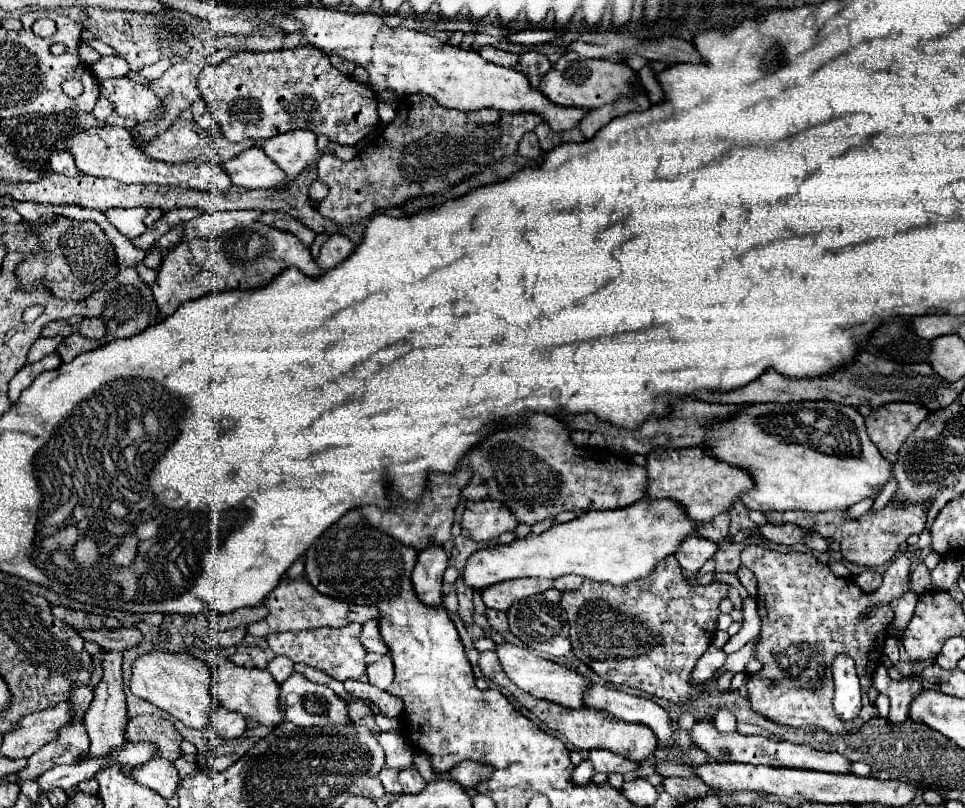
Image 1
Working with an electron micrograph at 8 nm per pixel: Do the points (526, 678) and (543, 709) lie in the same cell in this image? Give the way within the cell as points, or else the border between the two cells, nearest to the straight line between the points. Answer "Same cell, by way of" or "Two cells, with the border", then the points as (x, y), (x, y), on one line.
Two cells, with the border (494, 651), (505, 675), (519, 689), (530, 693), (533, 697), (537, 697), (537, 699), (552, 701), (571, 709), (584, 708)

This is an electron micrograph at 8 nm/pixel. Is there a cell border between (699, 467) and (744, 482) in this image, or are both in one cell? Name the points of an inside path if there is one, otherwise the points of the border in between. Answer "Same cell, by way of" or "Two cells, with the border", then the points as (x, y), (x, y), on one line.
Same cell, by way of (723, 472)

